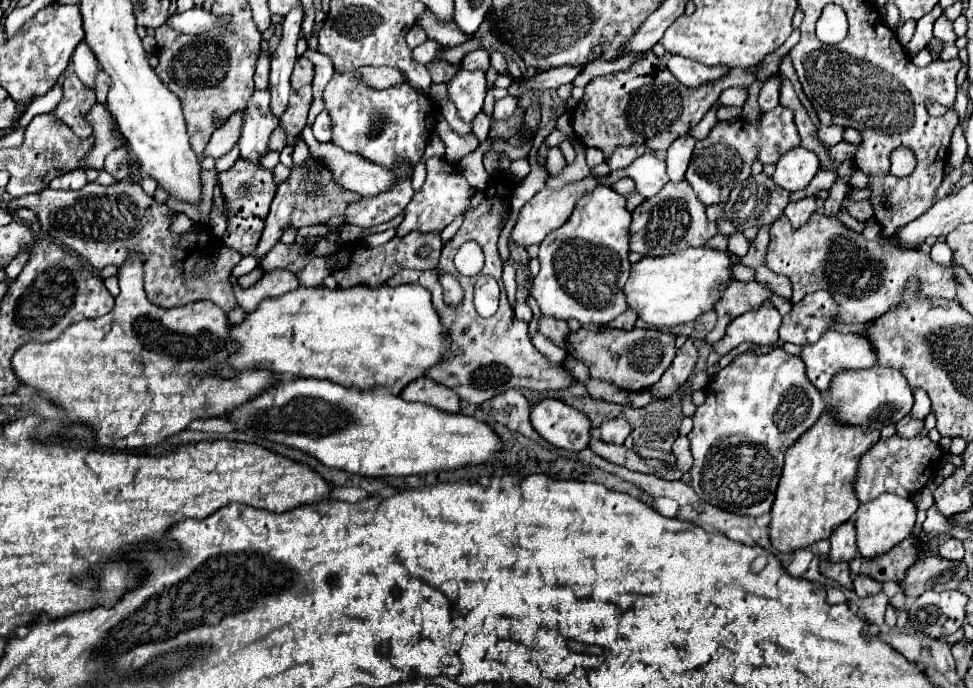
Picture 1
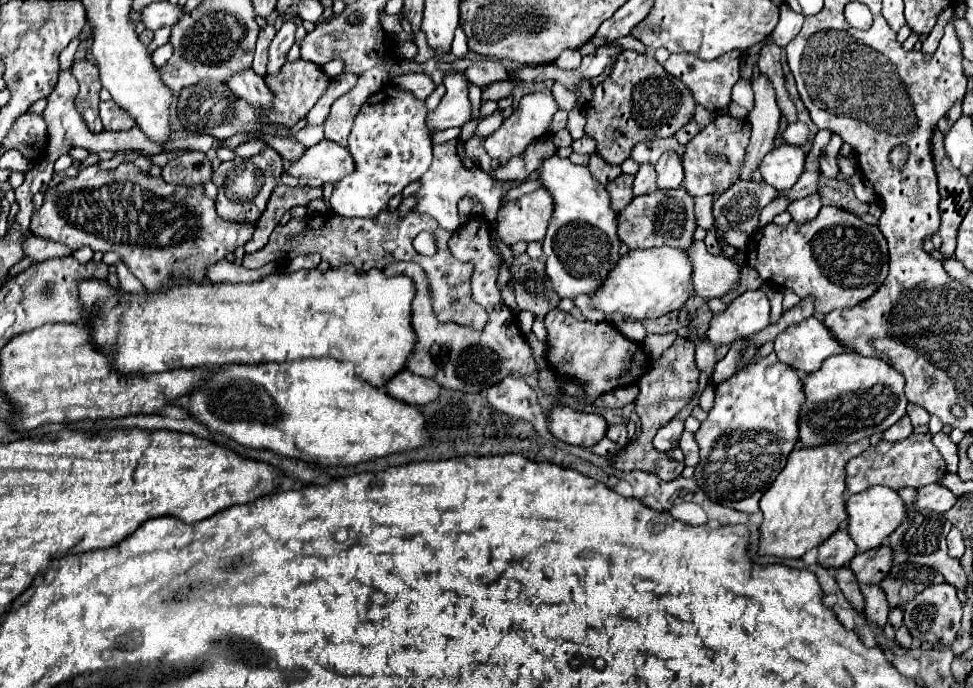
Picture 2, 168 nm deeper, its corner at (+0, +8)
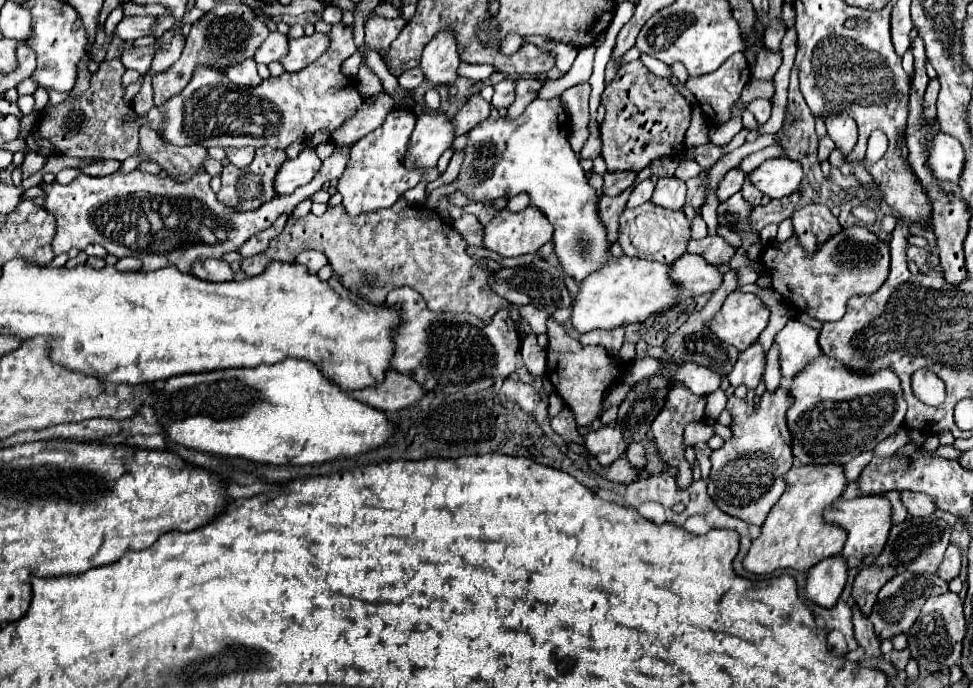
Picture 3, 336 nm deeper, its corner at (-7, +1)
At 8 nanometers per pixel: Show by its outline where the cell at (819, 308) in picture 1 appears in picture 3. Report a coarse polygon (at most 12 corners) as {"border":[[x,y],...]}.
{"border":[[756,342],[740,352],[728,374],[732,388],[754,390],[764,372],[764,350]]}

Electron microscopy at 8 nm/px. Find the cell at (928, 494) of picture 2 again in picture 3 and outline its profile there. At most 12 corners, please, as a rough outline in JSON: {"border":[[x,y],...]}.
{"border":[[904,490],[900,500],[912,516],[930,516],[932,498]]}

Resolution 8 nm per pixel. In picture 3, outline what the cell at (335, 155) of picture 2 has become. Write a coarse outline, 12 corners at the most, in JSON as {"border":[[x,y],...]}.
{"border":[[312,146],[286,160],[274,178],[278,196],[308,184],[320,168]]}

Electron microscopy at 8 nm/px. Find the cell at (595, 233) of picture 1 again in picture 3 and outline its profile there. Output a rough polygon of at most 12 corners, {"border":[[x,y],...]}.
{"border":[[560,98],[468,134],[458,178],[474,202],[526,192],[582,282],[610,242],[566,138]]}

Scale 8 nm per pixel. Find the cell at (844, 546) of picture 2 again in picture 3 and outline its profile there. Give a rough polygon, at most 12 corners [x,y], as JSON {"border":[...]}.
{"border":[[826,558],[808,572],[804,594],[822,608],[840,598],[846,560]]}

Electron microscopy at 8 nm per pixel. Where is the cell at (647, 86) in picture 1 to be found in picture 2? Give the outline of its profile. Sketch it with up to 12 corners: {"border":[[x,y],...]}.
{"border":[[623,51],[585,133],[611,165],[695,115],[689,87],[651,53]]}

